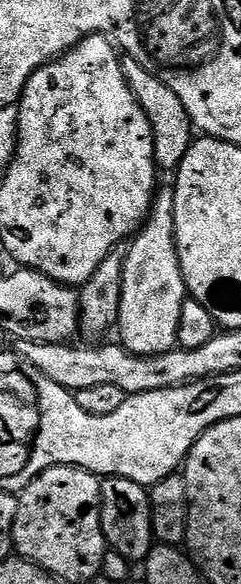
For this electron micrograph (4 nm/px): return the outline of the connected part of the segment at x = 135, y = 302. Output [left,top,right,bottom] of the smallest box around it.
[116,188,187,358]

